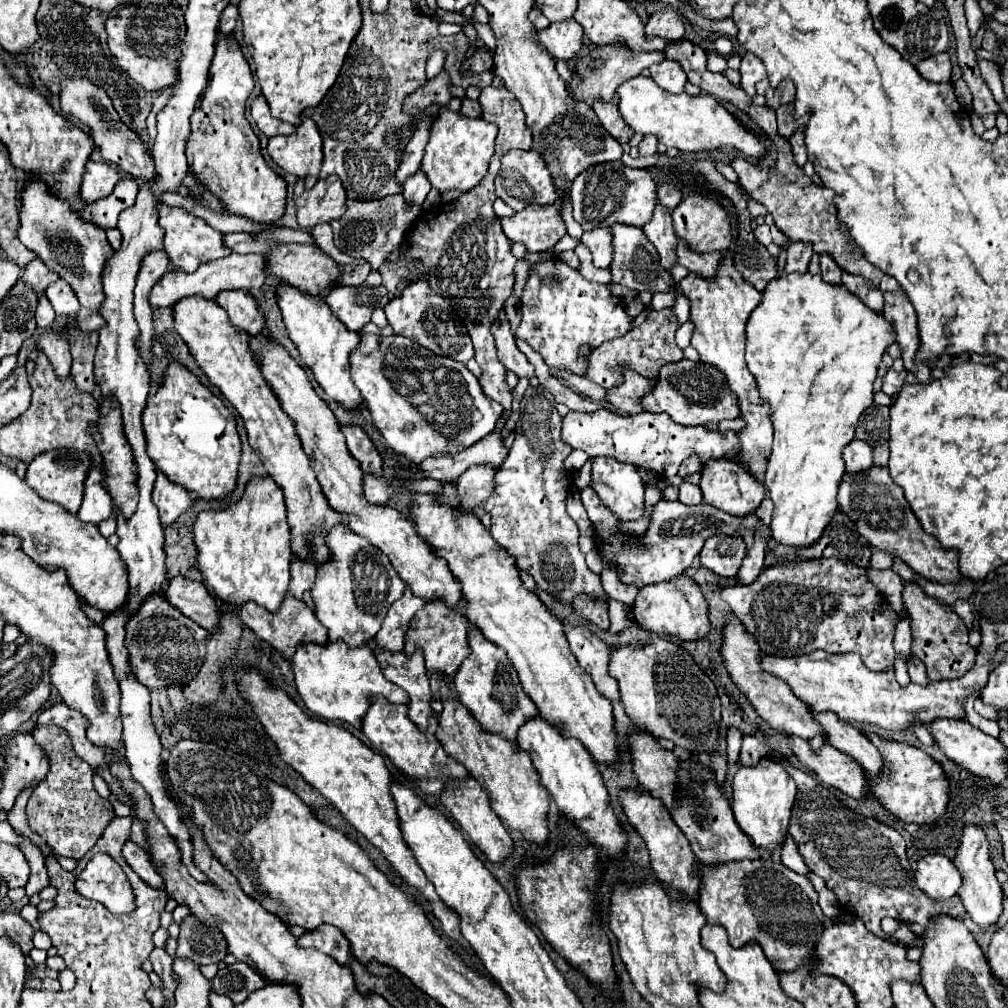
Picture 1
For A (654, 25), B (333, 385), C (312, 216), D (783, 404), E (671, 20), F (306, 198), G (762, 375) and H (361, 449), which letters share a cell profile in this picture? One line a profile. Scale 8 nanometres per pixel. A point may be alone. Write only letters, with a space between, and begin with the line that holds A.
A E
B
C F
D G
H

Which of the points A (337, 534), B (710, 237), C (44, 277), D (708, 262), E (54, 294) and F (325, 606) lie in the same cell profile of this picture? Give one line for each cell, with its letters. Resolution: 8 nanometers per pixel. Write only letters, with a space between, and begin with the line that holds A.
A F
B
C
D
E

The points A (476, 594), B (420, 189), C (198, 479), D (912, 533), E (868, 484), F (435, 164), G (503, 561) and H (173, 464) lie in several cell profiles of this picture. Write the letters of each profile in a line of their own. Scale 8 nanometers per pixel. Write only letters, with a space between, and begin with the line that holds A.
A G
B
C H
D E
F

